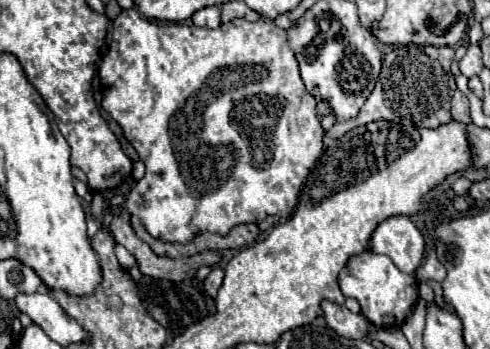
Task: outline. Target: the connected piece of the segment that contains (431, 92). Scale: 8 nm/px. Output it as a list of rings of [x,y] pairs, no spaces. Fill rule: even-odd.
[[[417,45],[395,47],[393,51],[385,55],[379,83],[375,85],[367,103],[361,107],[359,117],[353,119],[351,123],[335,123],[327,135],[339,137],[351,131],[353,127],[379,121],[379,119],[397,121],[403,125],[411,123],[415,127],[427,127],[427,129],[435,129],[439,125],[449,123],[451,97],[457,89],[453,73],[451,73],[453,55],[455,53],[451,47],[417,47]]]

